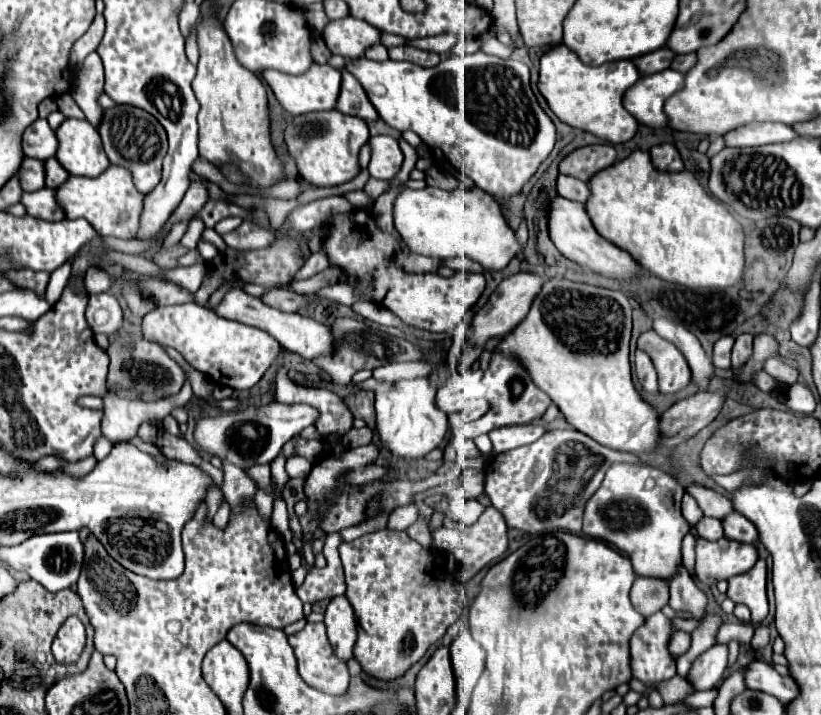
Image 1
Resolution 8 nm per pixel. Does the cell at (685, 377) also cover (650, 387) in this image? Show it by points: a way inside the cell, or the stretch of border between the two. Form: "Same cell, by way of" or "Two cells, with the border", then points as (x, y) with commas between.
Two cells, with the border (638, 350), (647, 352), (647, 355), (651, 358), (651, 361), (653, 362), (655, 369), (657, 370), (658, 391)

